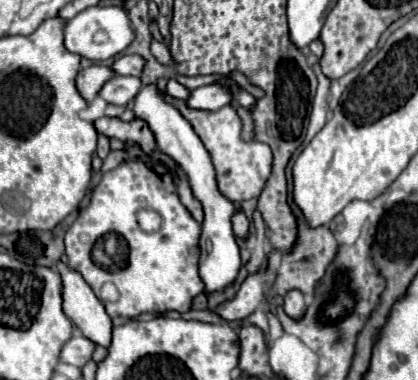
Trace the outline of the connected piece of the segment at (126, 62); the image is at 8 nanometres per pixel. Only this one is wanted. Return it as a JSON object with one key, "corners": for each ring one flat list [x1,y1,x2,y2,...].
{"corners":[[122,56,114,60,112,72,120,76,140,76,142,66,144,66,144,60,140,56]]}

